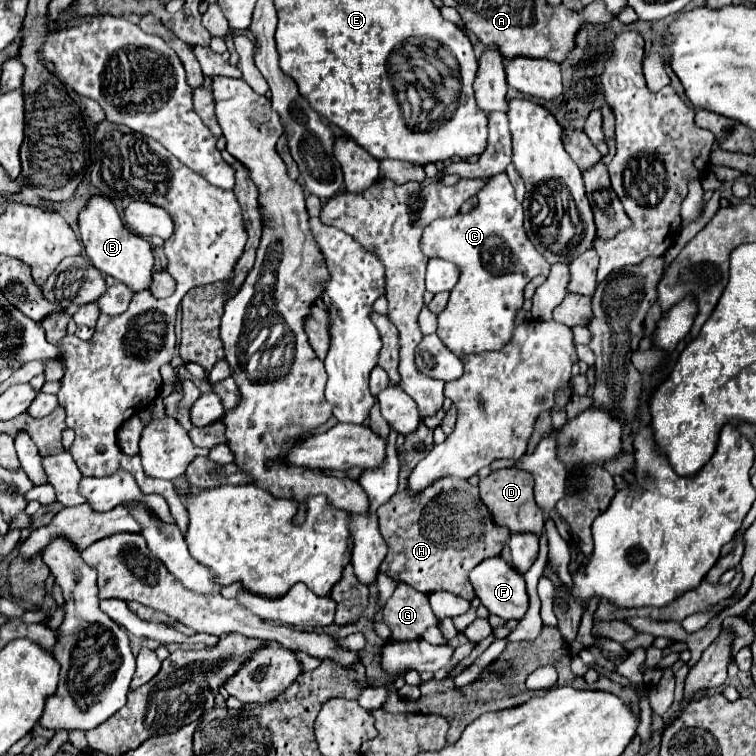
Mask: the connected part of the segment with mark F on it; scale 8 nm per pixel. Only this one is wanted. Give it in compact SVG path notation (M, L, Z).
M501 555L483 559L473 571L469 573L469 581L475 589L475 595L481 599L481 603L489 609L489 613L499 615L503 621L509 619L521 619L529 607L527 591L525 591L525 579L509 565L503 561Z

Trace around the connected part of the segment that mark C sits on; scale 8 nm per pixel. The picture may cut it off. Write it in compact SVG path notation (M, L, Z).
M499 173L487 181L487 185L477 193L477 207L471 213L461 214L452 218L433 221L425 227L421 237L421 251L427 257L441 257L459 267L459 281L451 291L447 307L439 313L437 335L441 341L457 355L481 353L481 351L497 351L509 339L515 327L515 313L523 305L523 289L535 275L549 275L549 263L543 255L531 245L525 227L523 227L523 207L515 199L513 185L509 183L507 173Z

